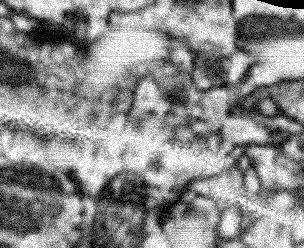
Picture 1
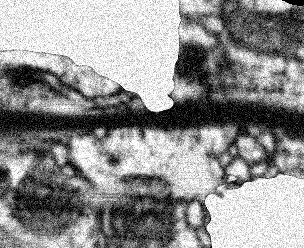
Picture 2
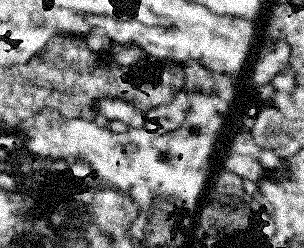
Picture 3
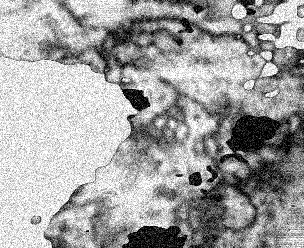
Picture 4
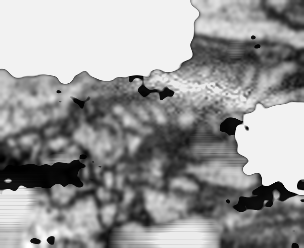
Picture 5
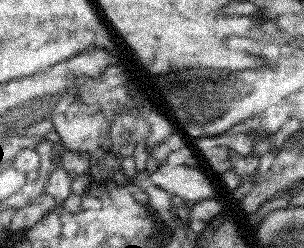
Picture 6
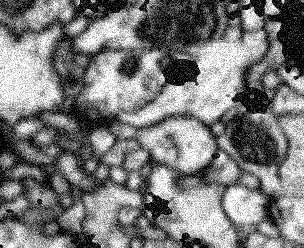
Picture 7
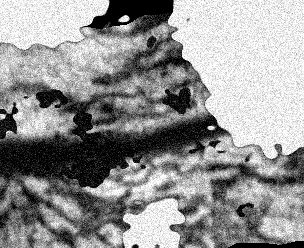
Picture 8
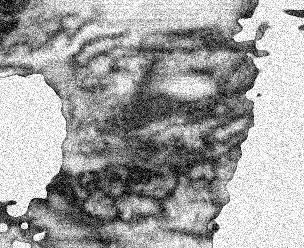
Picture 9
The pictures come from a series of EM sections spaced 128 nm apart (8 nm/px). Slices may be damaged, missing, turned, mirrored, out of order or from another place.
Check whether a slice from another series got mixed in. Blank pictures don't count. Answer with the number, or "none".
7

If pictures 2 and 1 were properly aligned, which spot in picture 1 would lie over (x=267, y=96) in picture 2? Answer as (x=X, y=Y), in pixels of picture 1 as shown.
(x=278, y=91)

